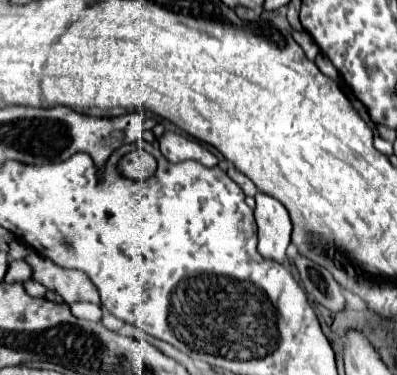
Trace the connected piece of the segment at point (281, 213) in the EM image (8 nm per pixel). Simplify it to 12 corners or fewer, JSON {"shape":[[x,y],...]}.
{"shape":[[255,195],[259,255],[287,265],[291,221],[285,207]]}

